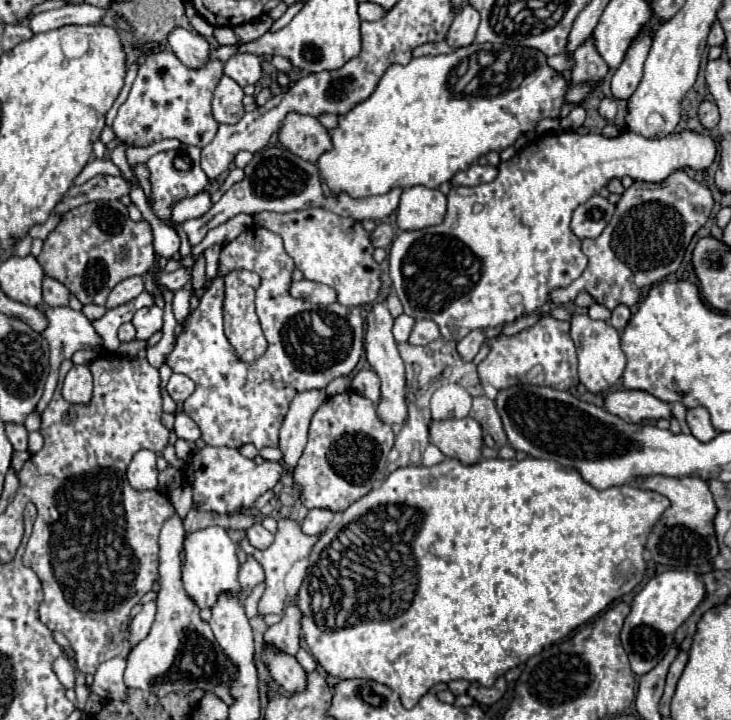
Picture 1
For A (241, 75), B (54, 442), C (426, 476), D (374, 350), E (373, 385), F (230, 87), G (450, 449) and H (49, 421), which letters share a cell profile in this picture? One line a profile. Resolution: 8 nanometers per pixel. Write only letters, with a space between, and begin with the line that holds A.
A
B H
C
D
E
F
G

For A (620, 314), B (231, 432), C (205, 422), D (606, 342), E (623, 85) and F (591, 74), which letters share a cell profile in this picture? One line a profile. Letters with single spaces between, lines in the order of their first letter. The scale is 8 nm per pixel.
A
B C
D
E
F

